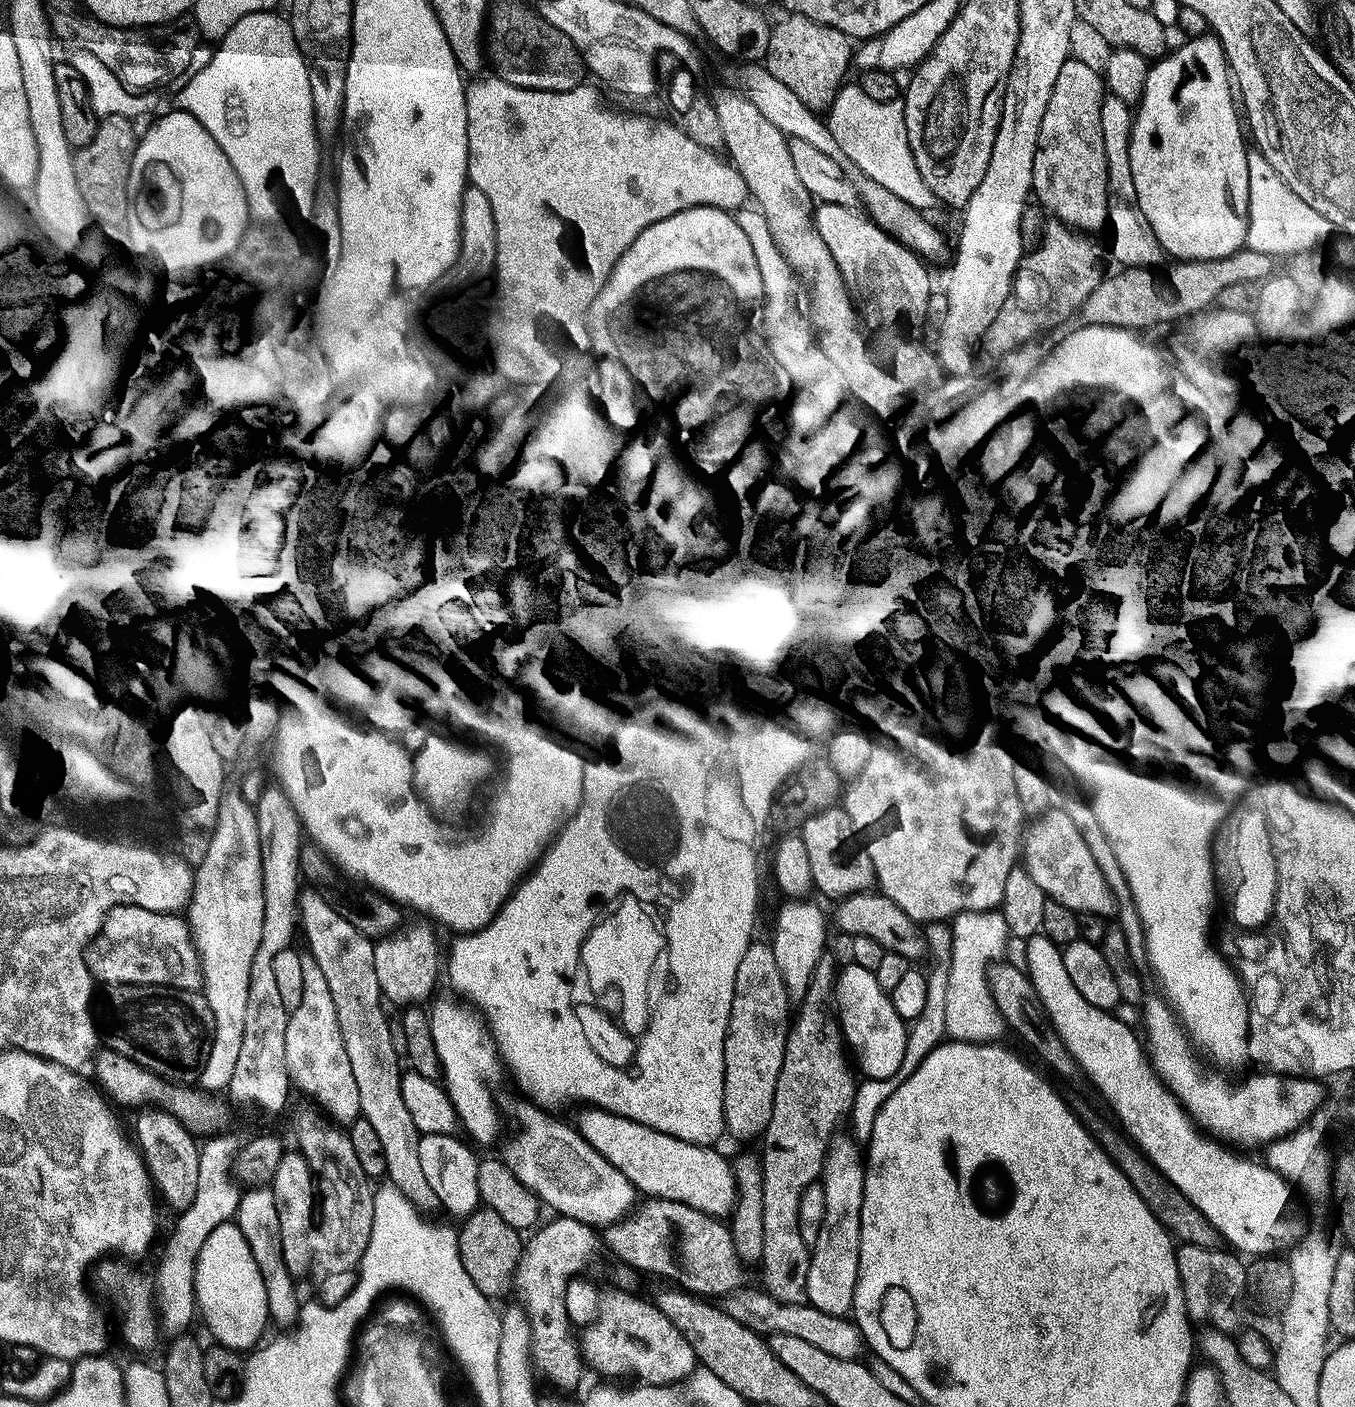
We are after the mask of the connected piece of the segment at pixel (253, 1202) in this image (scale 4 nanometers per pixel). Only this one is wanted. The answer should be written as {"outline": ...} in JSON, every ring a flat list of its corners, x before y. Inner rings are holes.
{"outline":[[271,1187,247,1189,241,1195,234,1223,242,1230,246,1242,250,1246,250,1254,254,1254,254,1262,258,1262,258,1270,262,1274,262,1282,266,1286,268,1314,271,1323,273,1325,295,1325,300,1319,302,1300,296,1297,297,1281,290,1274,290,1270,282,1258,282,1234,278,1226,278,1206,274,1202]]}

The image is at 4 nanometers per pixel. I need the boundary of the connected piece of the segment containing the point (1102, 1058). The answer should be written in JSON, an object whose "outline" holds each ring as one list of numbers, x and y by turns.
{"outline":[[1037,934,1025,939,1022,946,1022,964,1032,980,1034,990,1038,990,1038,998,1042,998,1044,1013,1048,1015,1054,1030,1062,1038,1066,1050,1070,1050,1074,1062,1078,1062,1087,1083,1092,1083,1100,1091,1101,1098,1112,1107,1117,1120,1115,1123,1122,1129,1123,1135,1206,1216,1215,1226,1219,1237,1224,1242,1233,1244,1232,1248,1237,1253,1245,1257,1259,1258,1279,1253,1279,1248,1291,1249,1292,1243,1300,1234,1301,1217,1295,1211,1288,1212,1288,1204,1290,1205,1292,1200,1292,1190,1288,1181,1259,1159,1247,1160,1244,1156,1235,1156,1232,1153,1235,1151,1231,1147,1225,1146,1219,1139,1209,1138,1197,1127,1192,1117,1185,1112,1183,1104,1156,1075,1149,1053,1142,1047,1141,1037,1139,1040,1135,1036,1137,1033,1134,1029,1123,1024,1109,1009,1090,1006,1090,1002,1086,1002,1082,994,1078,994,1074,982,1070,982,1070,974,1066,974,1066,962,1061,945,1050,942,1050,938,1042,934]]}

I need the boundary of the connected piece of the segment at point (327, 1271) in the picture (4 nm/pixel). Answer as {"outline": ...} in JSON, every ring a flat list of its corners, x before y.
{"outline":[[304,1104,298,1105,292,1112,292,1132,300,1147,297,1148,299,1155,304,1157,313,1174,314,1192,318,1197,310,1277,316,1283,316,1292,320,1295,317,1297,331,1306,342,1303,357,1282,358,1269,370,1242,374,1222,374,1188,358,1166,347,1131,329,1120,323,1112]]}

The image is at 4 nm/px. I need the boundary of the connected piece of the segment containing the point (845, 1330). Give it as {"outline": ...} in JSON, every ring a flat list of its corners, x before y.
{"outline":[[745,1287,737,1290,727,1297,726,1310,730,1318,738,1318,742,1326,754,1330,762,1337,777,1336,778,1334,791,1334,794,1338,802,1338,810,1342,810,1346,818,1346,825,1354,834,1354,834,1358,843,1360,861,1359,860,1351,865,1351,864,1336,851,1319,826,1314,811,1304,783,1304,778,1302,770,1293]]}

